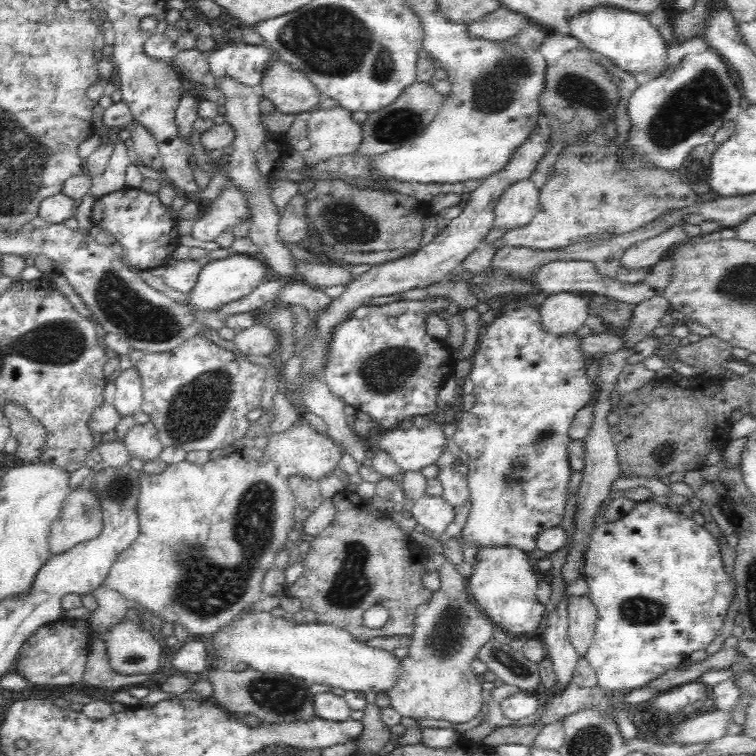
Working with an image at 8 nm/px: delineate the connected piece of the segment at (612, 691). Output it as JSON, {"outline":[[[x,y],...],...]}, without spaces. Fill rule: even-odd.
{"outline":[[[653,499],[635,502],[632,510],[617,521],[601,521],[588,540],[581,577],[588,583],[587,595],[596,607],[597,622],[585,657],[596,671],[597,684],[604,689],[603,705],[614,714],[626,740],[636,739],[638,731],[633,720],[635,708],[625,703],[624,698],[632,690],[647,686],[651,680],[676,669],[692,652],[706,650],[723,626],[735,590],[732,579],[724,570],[718,545],[714,536],[698,526],[694,519],[673,512]]]}

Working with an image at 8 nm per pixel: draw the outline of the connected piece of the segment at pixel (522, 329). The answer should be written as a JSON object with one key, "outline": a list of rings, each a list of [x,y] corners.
{"outline":[[[523,297],[517,303],[513,299],[508,302],[503,311],[498,315],[496,320],[486,325],[486,334],[480,336],[478,350],[474,354],[472,361],[472,370],[468,378],[474,383],[474,397],[476,402],[474,407],[468,412],[462,412],[454,417],[456,430],[454,430],[453,439],[458,445],[460,452],[468,454],[469,459],[466,462],[467,468],[467,486],[469,489],[470,510],[468,516],[464,520],[464,526],[460,531],[459,538],[463,539],[468,546],[472,546],[480,550],[486,547],[518,547],[523,551],[531,551],[536,549],[536,538],[544,530],[548,530],[558,526],[562,522],[564,516],[565,504],[569,494],[570,476],[572,467],[570,466],[569,454],[567,453],[567,444],[570,440],[569,428],[572,425],[575,415],[593,400],[592,394],[595,391],[593,380],[587,378],[586,370],[588,361],[584,354],[580,351],[580,342],[575,334],[570,336],[562,336],[557,338],[552,334],[547,334],[540,324],[540,313],[538,308],[534,308],[528,304]]]}

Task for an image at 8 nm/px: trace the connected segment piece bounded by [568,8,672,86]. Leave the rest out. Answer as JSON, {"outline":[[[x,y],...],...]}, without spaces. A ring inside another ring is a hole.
{"outline":[[[594,8],[590,12],[572,17],[568,24],[574,38],[583,42],[594,53],[610,58],[624,72],[635,76],[640,86],[658,78],[672,67],[668,65],[668,43],[644,15],[618,8]]]}

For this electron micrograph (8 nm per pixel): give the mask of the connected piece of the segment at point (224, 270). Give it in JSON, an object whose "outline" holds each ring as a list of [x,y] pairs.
{"outline":[[[238,252],[223,259],[204,262],[197,283],[188,295],[190,304],[198,310],[216,310],[224,304],[244,298],[271,277],[269,270],[264,259],[258,260],[254,256]]]}

